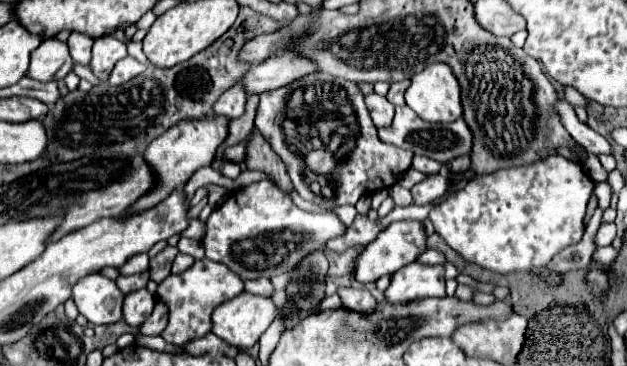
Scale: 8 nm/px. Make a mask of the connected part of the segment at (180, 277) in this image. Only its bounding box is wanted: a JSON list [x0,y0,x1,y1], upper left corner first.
[157,258,243,344]

